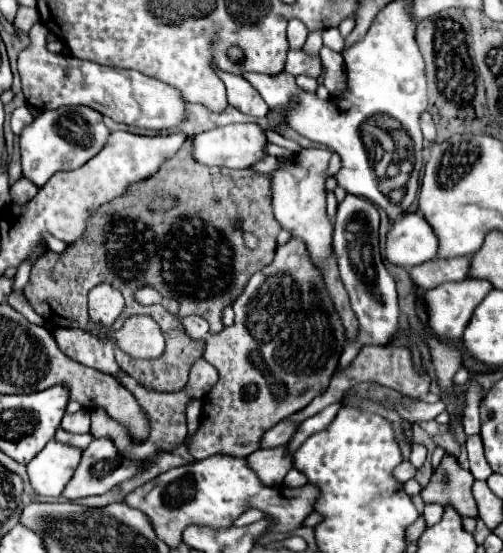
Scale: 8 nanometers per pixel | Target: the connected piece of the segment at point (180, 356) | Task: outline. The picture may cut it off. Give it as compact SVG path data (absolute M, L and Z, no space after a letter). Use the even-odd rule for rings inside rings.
M187 143L175 153L173 159L169 159L159 173L141 185L131 185L123 197L117 197L111 201L111 205L105 205L99 209L99 213L91 221L91 237L87 241L79 241L79 245L69 245L63 255L57 255L53 251L47 251L41 261L31 269L29 283L25 285L25 297L29 305L51 325L57 327L75 327L79 321L87 321L87 293L91 287L103 281L111 281L113 287L121 291L127 305L119 319L115 321L115 329L121 329L125 319L131 315L149 315L157 321L157 325L163 331L165 337L165 351L157 359L133 359L125 353L117 353L117 361L121 363L123 371L127 371L131 377L135 377L145 389L151 391L167 391L175 393L181 391L187 383L187 375L191 365L203 357L205 341L193 341L185 335L183 329L179 329L177 319L167 313L161 305L141 305L135 299L135 291L149 285L163 297L173 297L179 301L181 317L185 315L201 315L207 319L211 331L219 333L223 329L221 323L221 311L227 303L233 303L241 291L243 285L247 285L251 273L257 273L265 265L273 261L275 255L275 239L279 235L279 223L275 221L271 213L271 189L269 189L269 175L257 175L251 171L235 171L235 169L221 169L221 167L205 167L199 165L191 157L191 149L187 149ZM251 231L259 237L259 247L255 251L247 251L243 245L243 233Z

